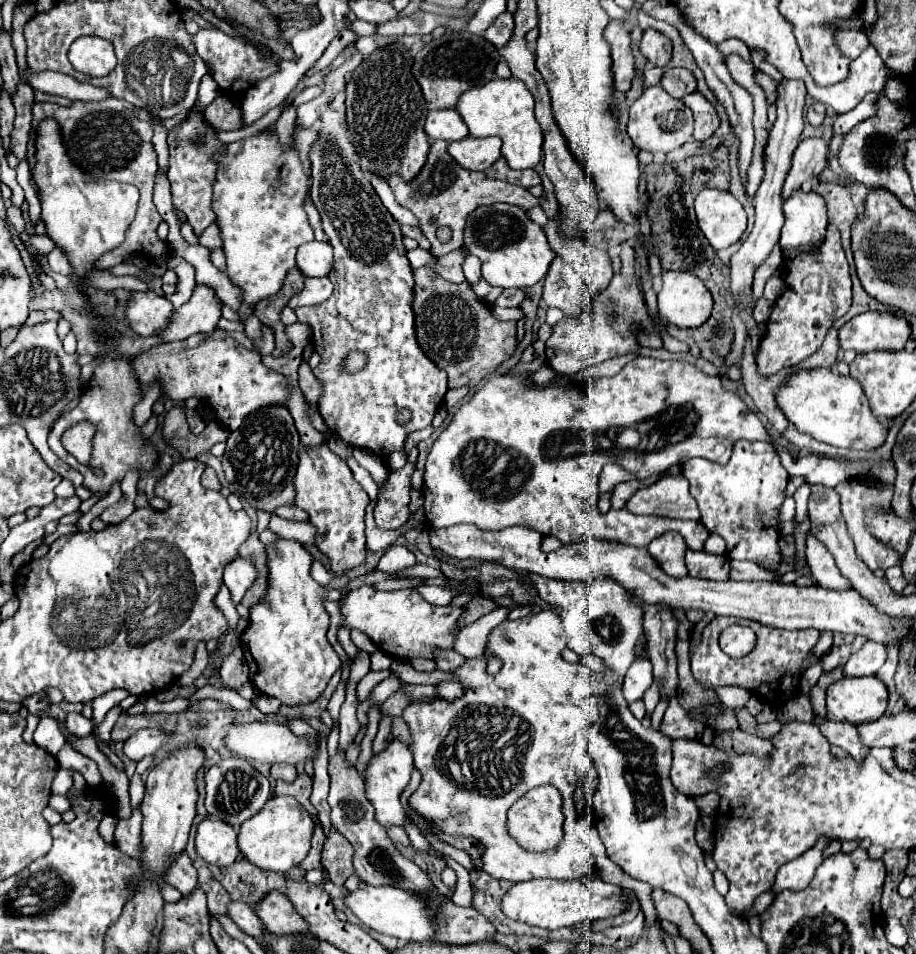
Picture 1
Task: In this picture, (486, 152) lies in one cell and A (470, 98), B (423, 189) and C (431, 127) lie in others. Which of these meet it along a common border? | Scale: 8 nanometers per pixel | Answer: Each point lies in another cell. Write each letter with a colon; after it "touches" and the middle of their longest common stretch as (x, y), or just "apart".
A: touches (489, 136)
B: touches (460, 164)
C: touches (459, 139)

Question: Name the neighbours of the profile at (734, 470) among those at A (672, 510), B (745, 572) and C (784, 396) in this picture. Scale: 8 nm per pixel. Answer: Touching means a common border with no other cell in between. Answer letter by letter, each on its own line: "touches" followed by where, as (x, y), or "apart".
A: touches (691, 494)
B: touches (752, 562)
C: apart

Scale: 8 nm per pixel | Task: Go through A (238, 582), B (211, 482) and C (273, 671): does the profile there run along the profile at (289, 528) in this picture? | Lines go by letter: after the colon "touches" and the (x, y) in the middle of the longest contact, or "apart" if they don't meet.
A: apart
B: apart
C: touches (291, 539)

